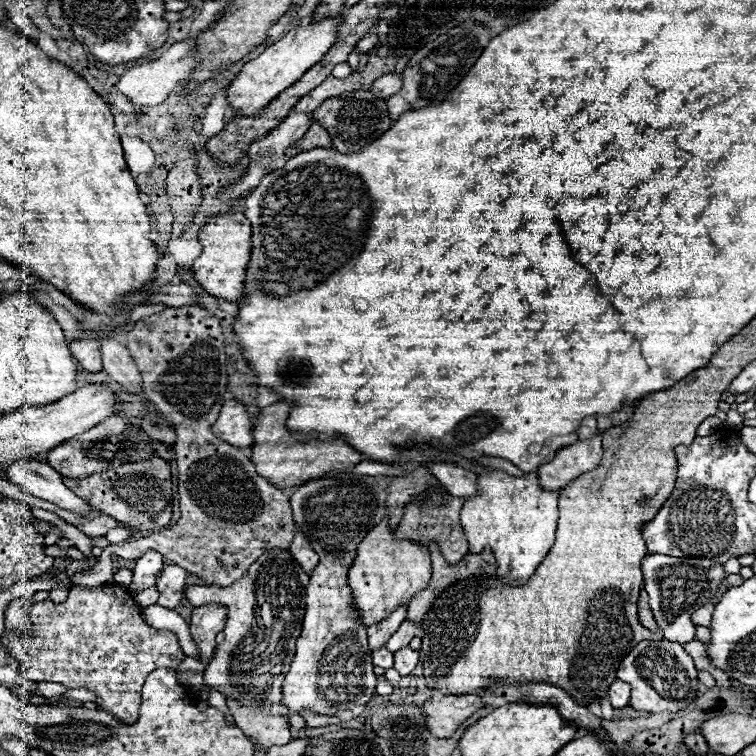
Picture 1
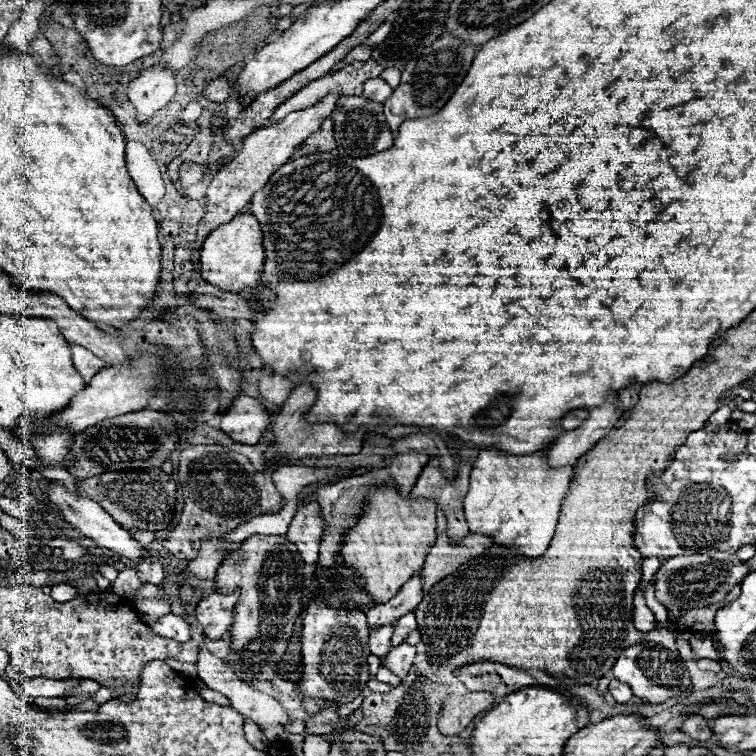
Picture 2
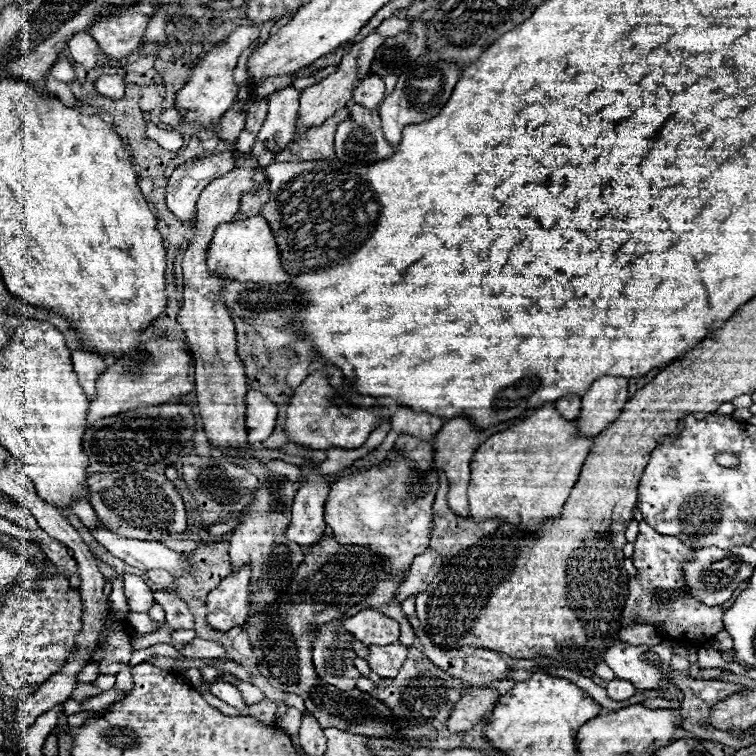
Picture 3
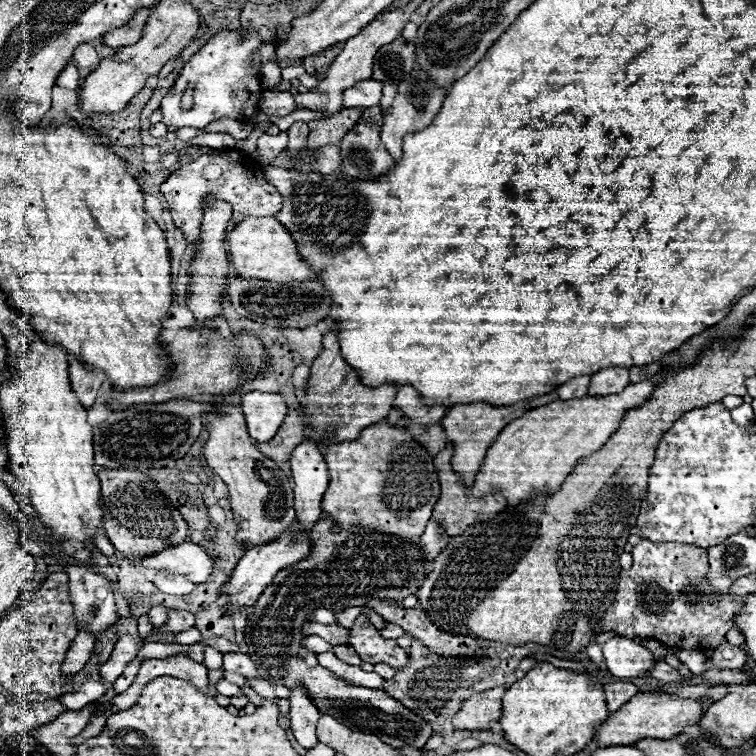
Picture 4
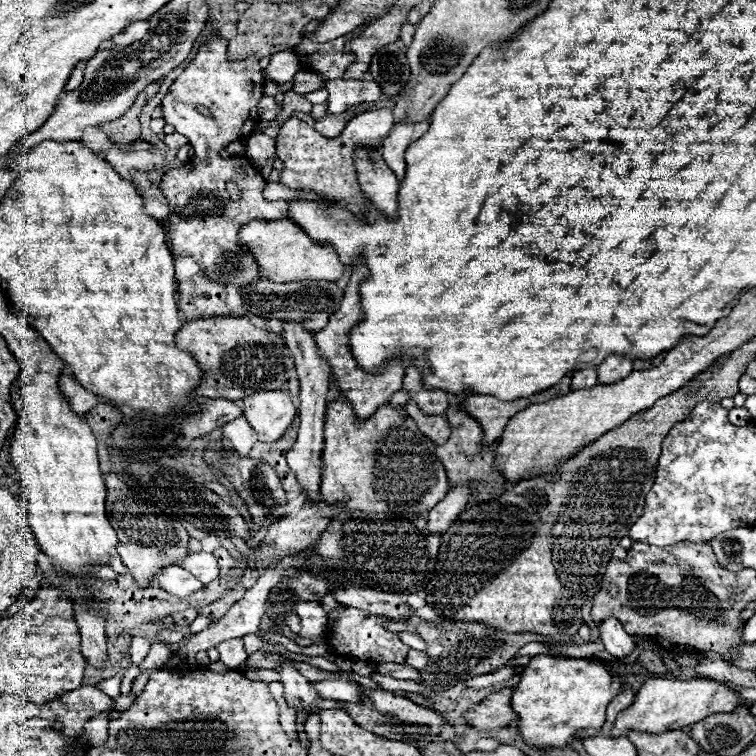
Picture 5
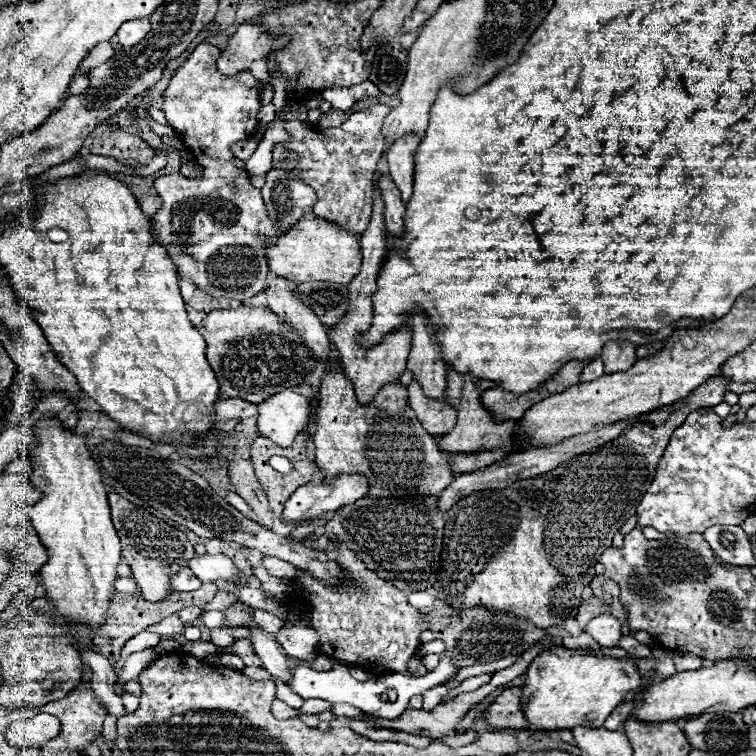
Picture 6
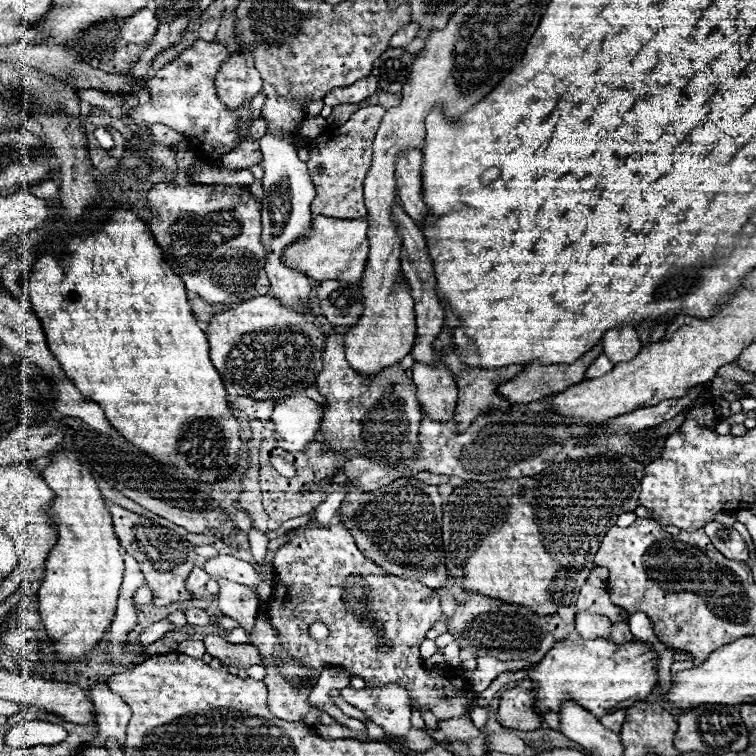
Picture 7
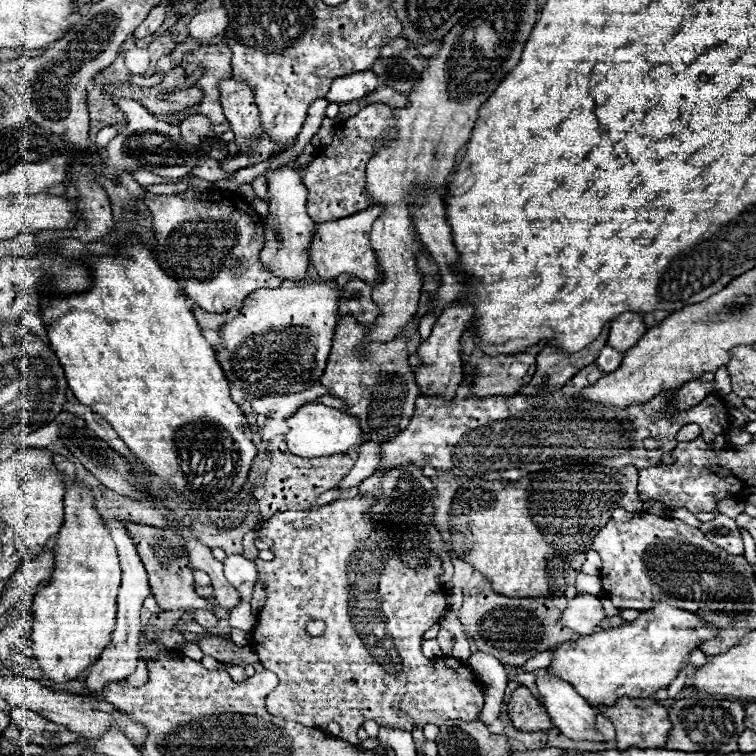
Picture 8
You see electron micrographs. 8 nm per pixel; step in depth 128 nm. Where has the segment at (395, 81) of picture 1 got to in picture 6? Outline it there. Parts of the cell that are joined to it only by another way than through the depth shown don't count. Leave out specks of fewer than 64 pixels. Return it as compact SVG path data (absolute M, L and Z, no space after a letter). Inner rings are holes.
M370 80L356 84L356 86L348 86L348 88L330 86L322 92L322 98L328 100L334 110L348 110L354 102L362 98L370 98L370 96L380 96L380 90Z

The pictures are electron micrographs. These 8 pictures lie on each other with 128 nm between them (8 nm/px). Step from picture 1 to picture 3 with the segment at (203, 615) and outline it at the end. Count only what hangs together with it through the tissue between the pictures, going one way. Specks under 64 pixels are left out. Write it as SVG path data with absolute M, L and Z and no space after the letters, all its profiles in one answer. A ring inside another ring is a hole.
M244 566L238 574L224 578L206 598L208 606L208 624L214 630L226 632L234 626L242 626L250 610L250 566Z

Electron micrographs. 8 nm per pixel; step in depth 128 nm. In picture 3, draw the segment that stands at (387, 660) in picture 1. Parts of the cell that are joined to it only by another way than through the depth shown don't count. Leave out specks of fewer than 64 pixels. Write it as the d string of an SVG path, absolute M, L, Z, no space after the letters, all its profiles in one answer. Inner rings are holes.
M364 610L344 620L344 628L348 628L366 646L394 644L400 636L398 622L378 610Z

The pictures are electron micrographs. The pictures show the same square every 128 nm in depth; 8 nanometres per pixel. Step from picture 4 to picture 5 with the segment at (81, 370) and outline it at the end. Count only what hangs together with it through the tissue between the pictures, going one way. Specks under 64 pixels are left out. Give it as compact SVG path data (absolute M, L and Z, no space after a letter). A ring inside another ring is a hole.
M62 374L58 386L78 416L84 416L90 408L98 404L98 396L90 390L84 390L84 386L80 386L70 374Z

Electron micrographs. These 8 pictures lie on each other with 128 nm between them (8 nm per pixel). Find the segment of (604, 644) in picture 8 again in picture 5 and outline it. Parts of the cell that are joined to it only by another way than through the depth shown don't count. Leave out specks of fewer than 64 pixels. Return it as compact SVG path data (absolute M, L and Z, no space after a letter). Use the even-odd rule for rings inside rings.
M534 656L522 670L520 684L512 692L512 710L518 714L516 728L526 744L534 748L564 748L570 740L584 740L588 736L598 736L606 722L606 706L622 690L624 678L612 674L598 660L584 658L552 658Z

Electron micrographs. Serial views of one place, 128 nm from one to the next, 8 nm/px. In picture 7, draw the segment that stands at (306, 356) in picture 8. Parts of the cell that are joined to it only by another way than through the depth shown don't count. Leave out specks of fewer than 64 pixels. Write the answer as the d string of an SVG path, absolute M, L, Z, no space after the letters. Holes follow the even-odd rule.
M258 296L242 304L236 304L230 310L216 312L214 318L208 322L206 336L212 350L212 364L220 372L230 396L248 396L256 400L284 398L286 394L306 390L308 386L312 386L322 370L322 352L326 338L320 326L316 324L316 316L312 312L298 314L270 296Z

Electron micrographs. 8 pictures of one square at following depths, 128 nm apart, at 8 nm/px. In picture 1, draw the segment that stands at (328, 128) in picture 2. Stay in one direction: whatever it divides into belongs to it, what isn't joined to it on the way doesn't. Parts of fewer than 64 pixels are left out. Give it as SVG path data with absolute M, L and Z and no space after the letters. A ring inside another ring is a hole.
M314 122L308 128L308 132L286 150L286 156L290 158L290 156L296 156L296 154L312 150L312 148L332 148L332 140L330 140L328 132L318 122Z

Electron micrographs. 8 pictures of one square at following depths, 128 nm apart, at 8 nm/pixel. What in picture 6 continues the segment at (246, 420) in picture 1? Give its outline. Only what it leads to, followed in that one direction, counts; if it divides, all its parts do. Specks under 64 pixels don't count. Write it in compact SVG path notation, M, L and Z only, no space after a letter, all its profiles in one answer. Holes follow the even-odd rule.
M284 390L258 404L258 434L278 446L292 446L298 432L308 424L308 398L294 390Z

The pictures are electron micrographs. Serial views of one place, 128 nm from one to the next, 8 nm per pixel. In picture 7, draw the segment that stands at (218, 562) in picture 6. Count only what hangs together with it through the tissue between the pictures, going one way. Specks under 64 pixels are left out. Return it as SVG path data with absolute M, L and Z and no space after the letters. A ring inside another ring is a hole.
M220 554L216 558L206 560L202 564L202 568L210 574L210 578L228 578L228 580L232 580L236 584L244 584L248 588L258 590L258 593L267 593L267 601L272 598L272 586L262 586L254 566L244 562L244 560Z

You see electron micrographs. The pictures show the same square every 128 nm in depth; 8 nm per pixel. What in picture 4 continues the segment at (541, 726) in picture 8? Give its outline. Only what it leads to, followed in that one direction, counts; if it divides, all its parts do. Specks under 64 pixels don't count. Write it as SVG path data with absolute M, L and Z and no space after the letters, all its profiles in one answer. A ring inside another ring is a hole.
M492 688L482 694L472 694L462 702L454 718L456 730L486 730L490 722L498 722L502 716L502 696L504 688Z

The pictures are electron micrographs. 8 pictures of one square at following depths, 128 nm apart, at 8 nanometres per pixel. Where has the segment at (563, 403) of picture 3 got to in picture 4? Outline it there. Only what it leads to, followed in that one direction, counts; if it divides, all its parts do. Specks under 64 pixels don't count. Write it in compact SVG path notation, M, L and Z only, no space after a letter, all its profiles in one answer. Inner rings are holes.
M580 376L580 378L572 378L566 384L562 384L558 388L558 400L572 400L572 398L582 398L588 390L590 384L590 376Z

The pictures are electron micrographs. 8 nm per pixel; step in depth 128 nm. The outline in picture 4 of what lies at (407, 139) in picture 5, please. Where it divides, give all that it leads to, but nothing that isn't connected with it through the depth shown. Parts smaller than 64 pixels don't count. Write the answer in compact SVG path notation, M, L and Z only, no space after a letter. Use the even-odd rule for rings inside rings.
M416 68L410 74L404 76L404 80L398 84L398 96L394 98L392 106L386 110L386 114L382 116L382 142L386 146L386 150L390 152L390 156L394 158L394 162L398 162L402 158L402 138L408 132L416 132L426 128L434 116L440 112L442 102L446 98L446 88L436 86L428 74L424 74L424 70Z

